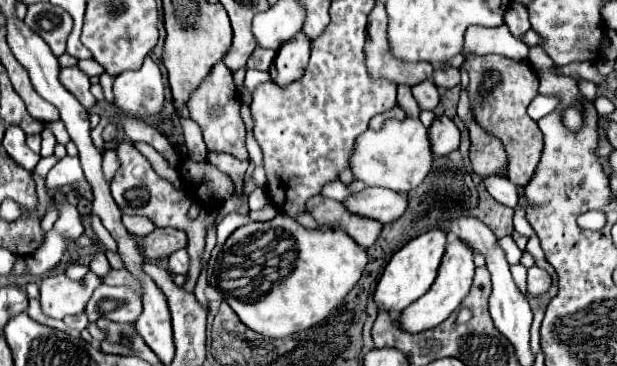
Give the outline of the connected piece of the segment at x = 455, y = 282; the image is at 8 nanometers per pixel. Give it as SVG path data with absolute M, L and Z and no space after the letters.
M453 240L447 244L443 260L441 260L441 268L437 272L437 278L433 282L433 286L429 288L427 294L423 294L417 302L413 302L411 306L407 306L401 312L401 318L397 318L397 324L401 330L409 332L409 334L417 334L429 328L435 328L437 324L441 324L443 320L449 318L449 314L461 306L461 300L469 294L469 286L473 282L473 272L475 272L475 264L473 264L473 252L469 252L469 246L461 244L461 240Z

